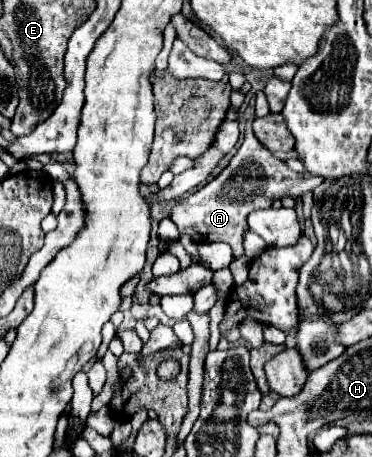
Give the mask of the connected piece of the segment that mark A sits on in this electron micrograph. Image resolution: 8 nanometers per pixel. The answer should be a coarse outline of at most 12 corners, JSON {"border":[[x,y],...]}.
{"border":[[245,123],[231,164],[171,208],[193,242],[243,256],[247,216],[323,180],[275,158]]}

